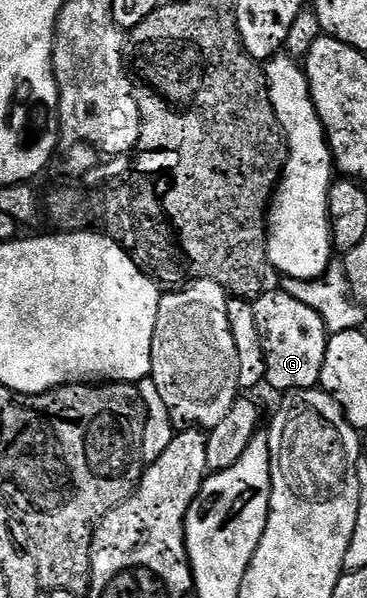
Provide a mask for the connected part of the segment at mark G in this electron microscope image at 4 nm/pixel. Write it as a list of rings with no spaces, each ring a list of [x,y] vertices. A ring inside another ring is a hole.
[[[266,289],[251,300],[251,304],[266,357],[267,386],[272,386],[279,393],[313,390],[322,377],[330,338],[324,318],[314,313],[310,305],[302,305],[298,297],[290,297],[290,293],[282,289]]]

